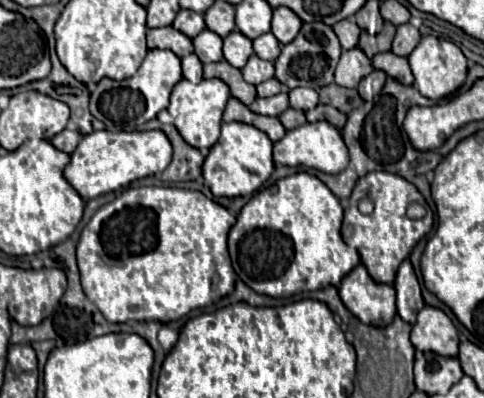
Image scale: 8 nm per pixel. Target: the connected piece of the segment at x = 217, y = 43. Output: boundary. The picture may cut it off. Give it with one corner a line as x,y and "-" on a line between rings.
208,28
202,30
202,34
198,34
192,42
194,42
194,52
198,54
202,64
222,60
222,38
212,30

